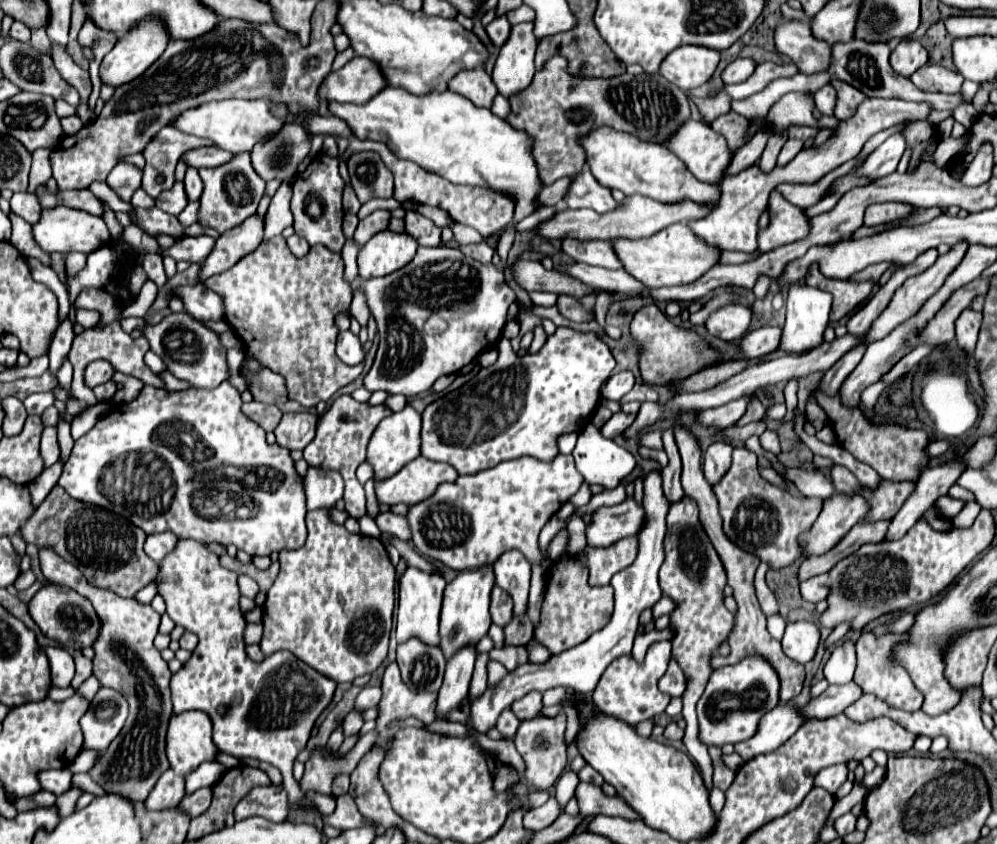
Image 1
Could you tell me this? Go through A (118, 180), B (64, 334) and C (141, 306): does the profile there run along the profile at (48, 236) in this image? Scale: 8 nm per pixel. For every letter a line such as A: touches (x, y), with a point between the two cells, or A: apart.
A: apart
B: apart
C: apart

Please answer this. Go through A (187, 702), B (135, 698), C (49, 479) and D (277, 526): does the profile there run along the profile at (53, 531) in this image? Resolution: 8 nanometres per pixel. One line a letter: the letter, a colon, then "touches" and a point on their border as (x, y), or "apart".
A: touches (158, 571)
B: touches (83, 574)
C: touches (47, 494)
D: touches (103, 508)

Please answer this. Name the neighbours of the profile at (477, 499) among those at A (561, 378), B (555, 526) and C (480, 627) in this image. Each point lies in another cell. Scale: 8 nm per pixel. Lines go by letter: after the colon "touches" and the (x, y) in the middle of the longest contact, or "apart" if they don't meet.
A: touches (511, 459)
B: touches (542, 528)
C: touches (475, 568)

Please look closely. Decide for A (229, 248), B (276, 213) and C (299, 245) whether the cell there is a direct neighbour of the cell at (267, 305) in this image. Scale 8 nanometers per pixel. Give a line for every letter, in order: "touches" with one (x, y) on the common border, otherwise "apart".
A: touches (234, 263)
B: touches (271, 238)
C: touches (294, 254)

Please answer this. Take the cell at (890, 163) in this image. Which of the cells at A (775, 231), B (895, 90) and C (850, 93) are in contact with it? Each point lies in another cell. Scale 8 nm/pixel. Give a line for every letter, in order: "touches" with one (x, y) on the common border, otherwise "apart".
A: touches (808, 214)
B: apart
C: apart

